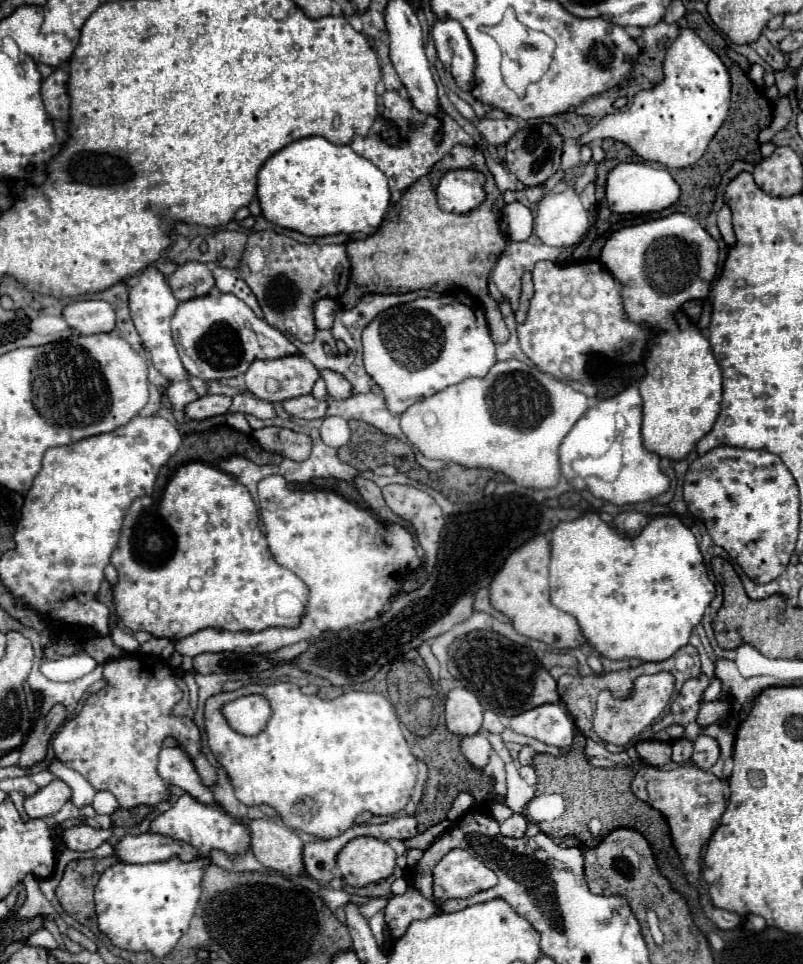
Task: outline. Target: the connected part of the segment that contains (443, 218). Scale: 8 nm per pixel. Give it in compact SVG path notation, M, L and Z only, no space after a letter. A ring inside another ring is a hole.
M456 145L432 171L420 177L412 187L408 187L400 201L388 211L384 223L374 235L366 239L356 239L346 243L346 253L350 257L352 275L350 287L340 297L342 309L352 309L360 297L368 293L388 295L388 293L408 293L418 289L430 289L444 293L448 289L462 289L468 295L476 297L486 313L488 329L494 343L506 343L510 333L504 325L504 317L498 309L498 303L488 295L488 273L492 271L496 259L506 247L506 237L500 231L498 217L504 207L502 193L494 185L494 177L486 167L486 159L478 147ZM450 169L476 169L486 175L486 199L480 209L470 211L468 215L446 213L436 203L436 187L440 177Z

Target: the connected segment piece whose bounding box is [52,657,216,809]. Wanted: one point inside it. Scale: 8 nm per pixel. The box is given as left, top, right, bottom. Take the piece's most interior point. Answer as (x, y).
(113, 742)

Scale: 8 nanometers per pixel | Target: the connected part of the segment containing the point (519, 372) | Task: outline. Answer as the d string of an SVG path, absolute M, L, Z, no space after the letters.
M518 359L498 361L486 377L470 377L410 405L400 419L408 441L428 459L490 467L520 487L550 489L560 479L560 443L588 409L584 393Z

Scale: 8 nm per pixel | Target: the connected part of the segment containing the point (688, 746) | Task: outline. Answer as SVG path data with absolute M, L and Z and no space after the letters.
M678 739L672 743L672 761L682 765L686 761L690 761L692 757L692 741L688 739Z

